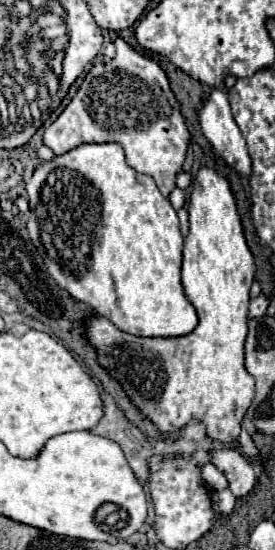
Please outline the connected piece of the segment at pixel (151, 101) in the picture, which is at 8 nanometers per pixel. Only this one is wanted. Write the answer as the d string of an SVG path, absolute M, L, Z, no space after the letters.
M115 40L115 48L117 54L113 60L97 60L91 72L85 74L73 100L61 116L45 128L43 142L55 154L65 154L81 144L115 142L125 150L127 164L151 176L161 194L169 196L175 190L175 178L177 172L181 172L191 134L161 66L135 52L123 40Z

